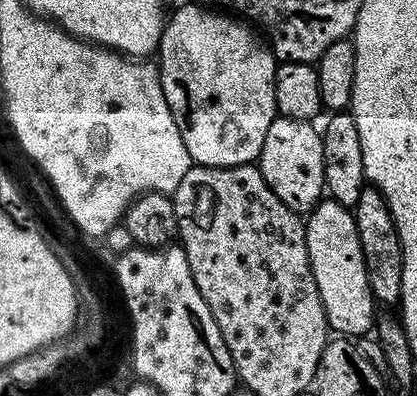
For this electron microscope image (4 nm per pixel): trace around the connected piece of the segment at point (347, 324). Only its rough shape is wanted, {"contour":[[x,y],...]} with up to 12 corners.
{"contour":[[320,200],[305,247],[328,330],[370,334],[377,302],[354,212]]}

